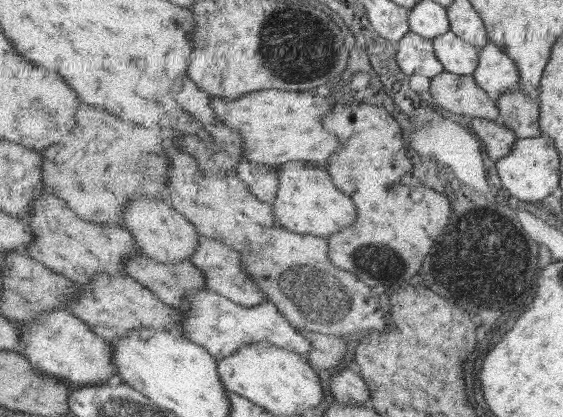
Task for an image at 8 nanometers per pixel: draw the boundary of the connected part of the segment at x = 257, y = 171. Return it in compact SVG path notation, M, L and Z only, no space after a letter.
M242 161L237 167L237 177L246 183L247 189L258 201L271 203L279 185L279 177L274 167Z

